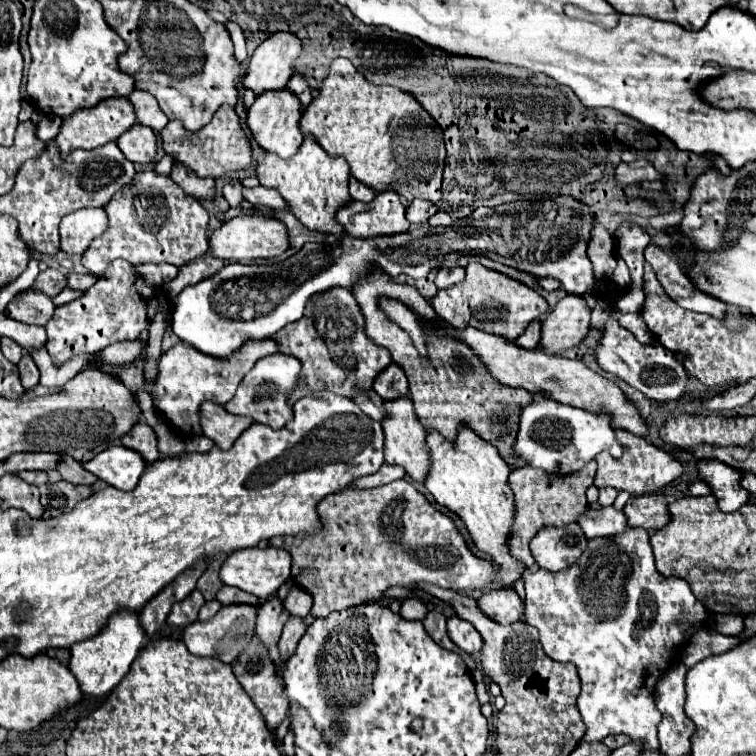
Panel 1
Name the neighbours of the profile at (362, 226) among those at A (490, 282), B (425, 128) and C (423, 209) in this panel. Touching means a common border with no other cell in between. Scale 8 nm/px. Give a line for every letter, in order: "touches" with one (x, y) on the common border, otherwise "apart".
A: apart
B: touches (395, 192)
C: touches (406, 216)

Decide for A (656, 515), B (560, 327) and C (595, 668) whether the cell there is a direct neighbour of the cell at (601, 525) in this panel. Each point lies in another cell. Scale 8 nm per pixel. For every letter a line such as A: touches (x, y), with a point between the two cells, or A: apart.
A: touches (626, 518)
B: apart
C: touches (609, 535)

